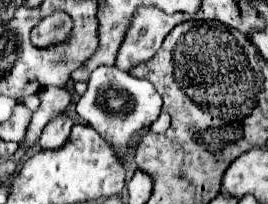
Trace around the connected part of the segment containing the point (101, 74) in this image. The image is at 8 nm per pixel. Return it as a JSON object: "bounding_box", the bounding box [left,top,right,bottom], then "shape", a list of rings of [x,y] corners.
{"bounding_box":[76,66,162,160],"shape":[[[100,66],[90,74],[88,90],[76,102],[76,112],[82,120],[88,122],[114,150],[118,160],[126,158],[128,142],[142,130],[146,130],[162,110],[162,96],[148,80],[130,76],[128,72],[118,70],[116,66]]]}

